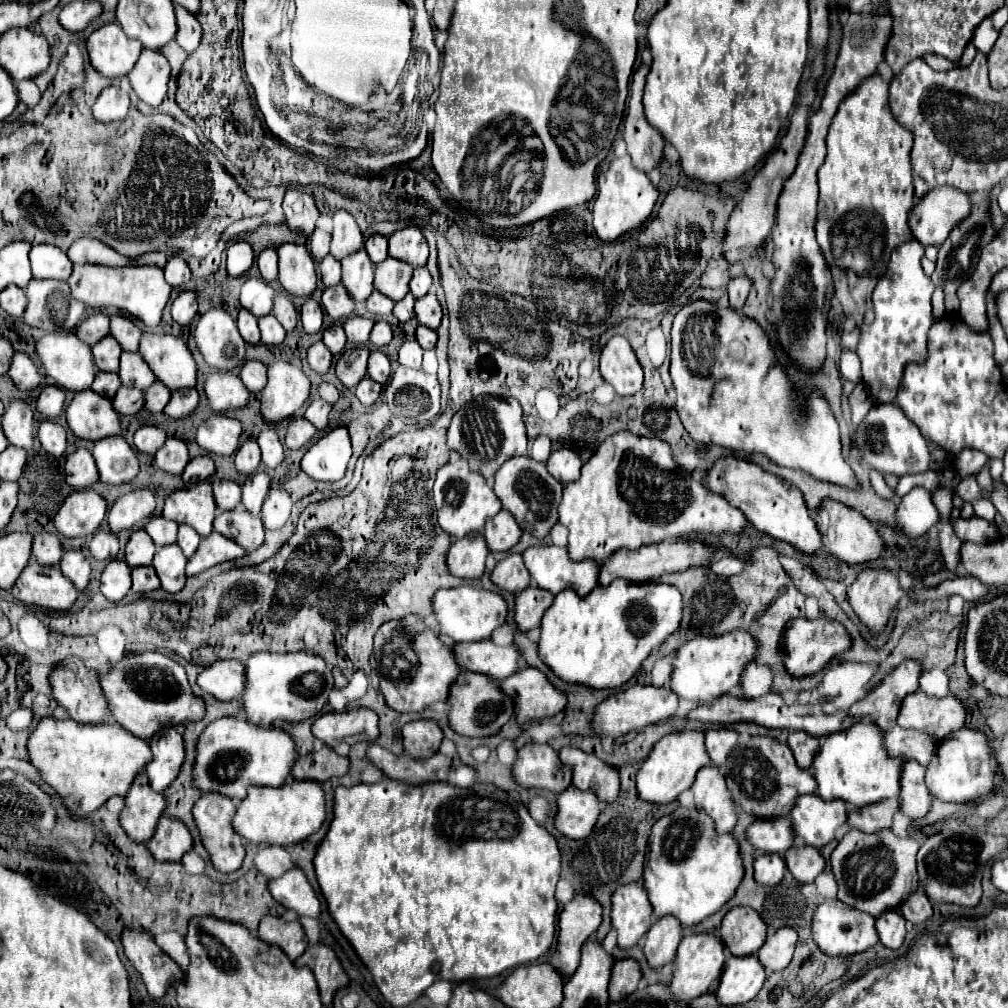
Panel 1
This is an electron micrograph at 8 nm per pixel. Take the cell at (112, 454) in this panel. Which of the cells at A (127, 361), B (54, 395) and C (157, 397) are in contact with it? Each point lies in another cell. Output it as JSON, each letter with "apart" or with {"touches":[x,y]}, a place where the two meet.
{"A":"apart","B":"apart","C":"apart"}

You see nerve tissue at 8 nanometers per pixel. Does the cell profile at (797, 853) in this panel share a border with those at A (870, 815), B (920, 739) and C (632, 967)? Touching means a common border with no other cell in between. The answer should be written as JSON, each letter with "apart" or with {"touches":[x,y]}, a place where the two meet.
{"A":"apart","B":"apart","C":"apart"}

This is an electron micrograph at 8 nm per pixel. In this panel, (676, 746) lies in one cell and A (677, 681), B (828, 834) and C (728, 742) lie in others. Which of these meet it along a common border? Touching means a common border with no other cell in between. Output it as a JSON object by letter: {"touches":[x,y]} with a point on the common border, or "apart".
{"A":"apart","B":"apart","C":{"touches":[706,748]}}

